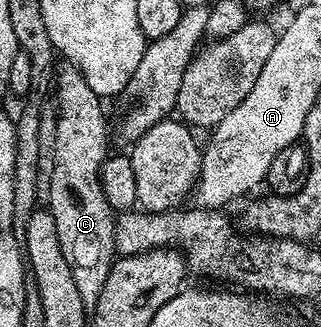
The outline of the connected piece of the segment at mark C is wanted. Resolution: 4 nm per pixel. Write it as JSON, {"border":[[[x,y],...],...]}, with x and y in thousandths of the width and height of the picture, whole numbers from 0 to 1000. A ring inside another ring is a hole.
{"border":[[[199,196],[181,214],[178,232],[168,242],[165,263],[165,330],[174,343],[178,364],[178,437],[171,440],[171,508],[165,511],[165,535],[140,566],[140,615],[159,642],[165,673],[178,682],[178,731],[190,740],[190,780],[202,780],[202,804],[215,804],[215,829],[227,835],[227,865],[240,872],[240,890],[252,896],[252,914],[274,939],[290,939],[302,927],[302,914],[315,902],[315,878],[327,878],[327,853],[346,826],[346,804],[358,795],[364,777],[358,771],[358,716],[364,709],[364,651],[349,639],[343,621],[327,609],[327,590],[308,557],[308,523],[321,514],[321,495],[340,477],[333,459],[333,358],[321,349],[324,312],[290,278],[290,266],[277,266],[277,254],[265,254],[265,242],[252,229],[252,217],[240,217],[227,199]]]}

